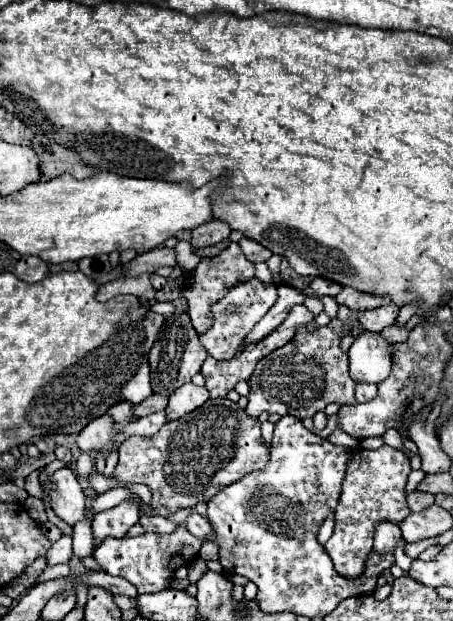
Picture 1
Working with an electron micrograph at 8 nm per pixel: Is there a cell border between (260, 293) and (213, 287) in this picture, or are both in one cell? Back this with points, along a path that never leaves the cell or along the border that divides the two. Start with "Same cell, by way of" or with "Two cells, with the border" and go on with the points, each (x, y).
Two cells, with the border (211, 327), (214, 323), (212, 306), (216, 305), (221, 299), (224, 299), (225, 293), (239, 285), (239, 283), (245, 283), (245, 281), (255, 278)

